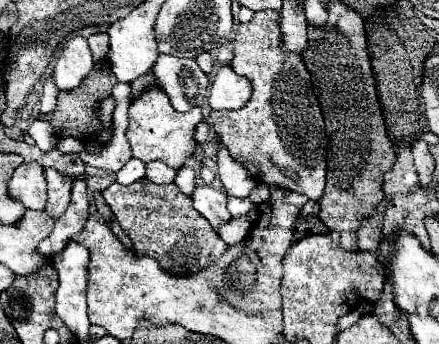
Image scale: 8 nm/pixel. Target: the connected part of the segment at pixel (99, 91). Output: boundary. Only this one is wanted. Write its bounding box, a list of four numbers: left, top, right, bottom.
[41,61,117,141]

